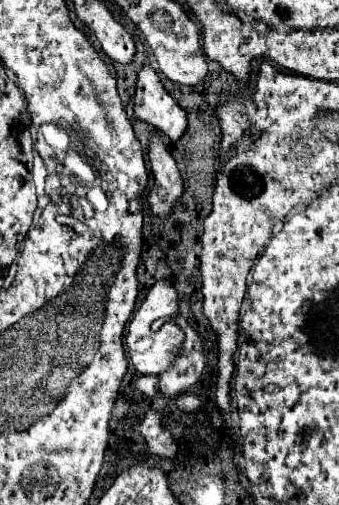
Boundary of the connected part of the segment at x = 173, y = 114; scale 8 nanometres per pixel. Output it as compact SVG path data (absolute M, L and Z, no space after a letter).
M148 65L138 71L134 113L140 121L150 123L174 143L188 127L186 111L168 95L154 69Z

